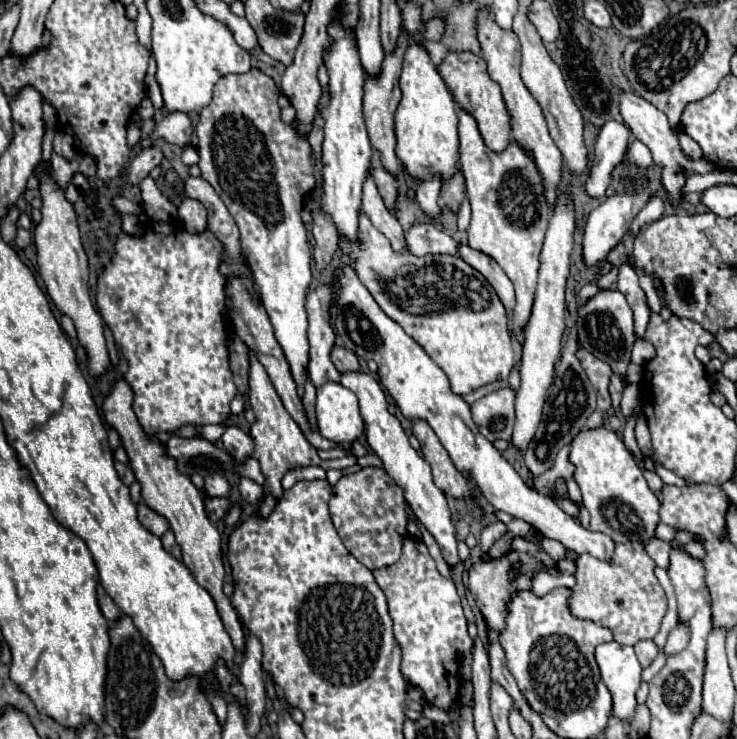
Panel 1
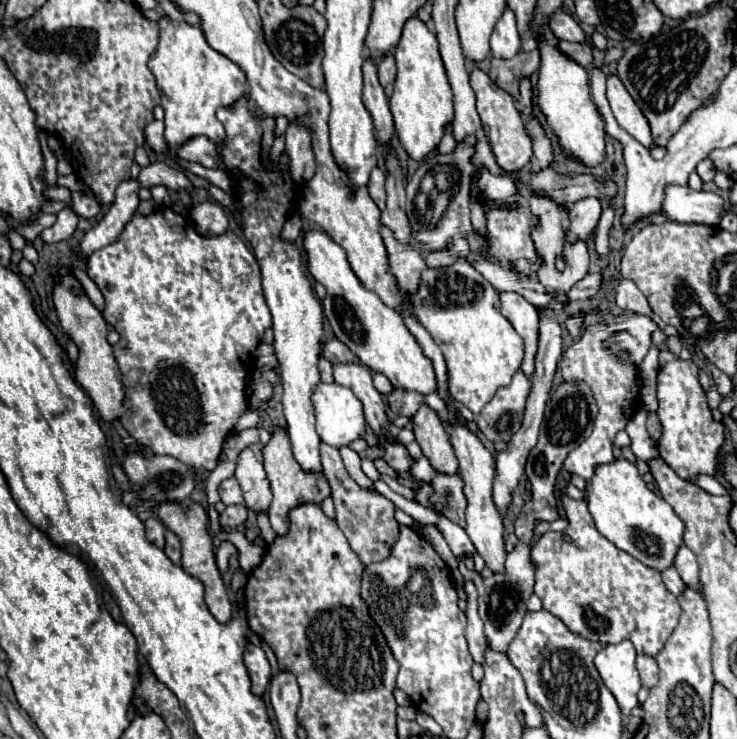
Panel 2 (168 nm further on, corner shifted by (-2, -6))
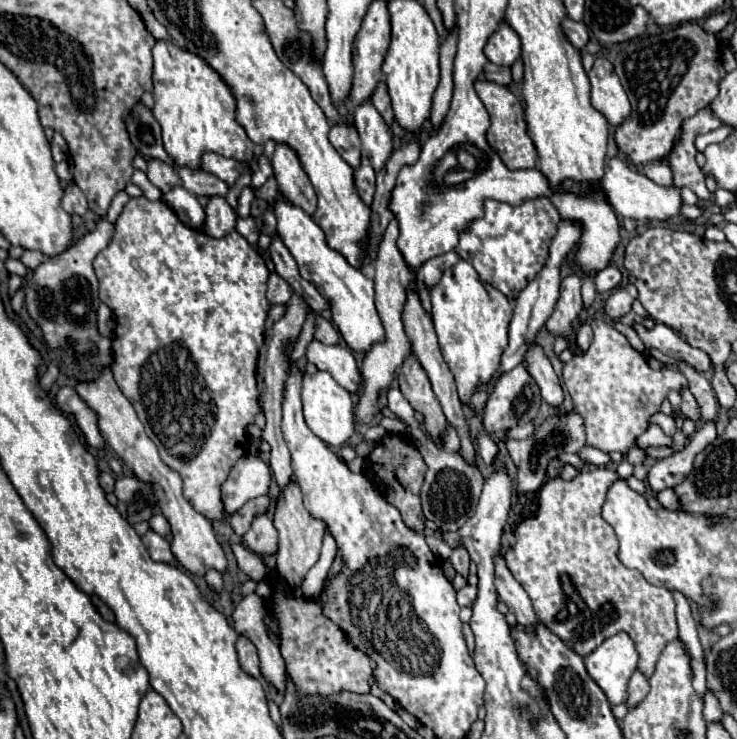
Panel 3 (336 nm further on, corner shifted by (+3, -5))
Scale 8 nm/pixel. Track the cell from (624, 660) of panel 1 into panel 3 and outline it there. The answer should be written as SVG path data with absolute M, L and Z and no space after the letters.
M624 633L606 639L584 659L590 677L606 693L612 707L628 699L626 687L630 675L636 671L636 661L638 653L634 641Z

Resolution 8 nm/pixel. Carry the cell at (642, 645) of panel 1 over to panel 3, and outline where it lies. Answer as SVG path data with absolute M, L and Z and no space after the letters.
M634 671L634 675L630 677L628 683L628 707L634 707L636 703L640 703L644 699L644 695L648 695L650 691L650 683L648 677L642 671Z

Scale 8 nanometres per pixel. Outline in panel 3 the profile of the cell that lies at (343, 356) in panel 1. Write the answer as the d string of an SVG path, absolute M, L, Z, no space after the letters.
M316 315L316 335L314 337L324 345L336 345L338 339L340 339L334 325L330 321L326 321L324 317L320 317L320 315Z

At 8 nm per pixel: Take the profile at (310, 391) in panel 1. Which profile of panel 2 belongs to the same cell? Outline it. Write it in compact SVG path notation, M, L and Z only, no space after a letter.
M321 444L321 456L323 456L325 472L329 474L329 486L333 492L333 502L335 502L335 512L337 512L337 524L343 530L343 534L347 536L351 548L357 552L357 556L361 558L361 562L365 566L371 562L385 560L399 534L399 524L395 520L393 502L377 492L369 492L369 490L363 490L361 486L357 486L353 482L353 478L349 478L337 448Z

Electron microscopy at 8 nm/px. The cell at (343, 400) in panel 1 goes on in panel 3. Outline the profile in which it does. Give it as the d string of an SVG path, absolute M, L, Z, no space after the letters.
M318 371L314 375L304 373L302 381L302 405L306 425L314 435L318 435L330 447L342 447L354 435L354 403L350 393L338 385L332 375Z

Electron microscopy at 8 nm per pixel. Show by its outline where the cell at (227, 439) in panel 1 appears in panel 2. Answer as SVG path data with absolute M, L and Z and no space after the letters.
M245 448L239 456L239 464L235 470L239 484L245 492L245 506L253 512L267 512L271 504L271 488L263 464L257 462L253 452Z

